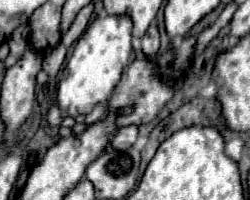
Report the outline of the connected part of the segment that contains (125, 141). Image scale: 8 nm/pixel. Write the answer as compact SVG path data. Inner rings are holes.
M128 125L128 127L122 127L122 129L116 133L116 137L112 139L110 145L112 145L114 149L118 149L118 151L126 151L126 149L130 149L130 147L134 145L136 137L138 137L138 127L136 127L136 125Z

